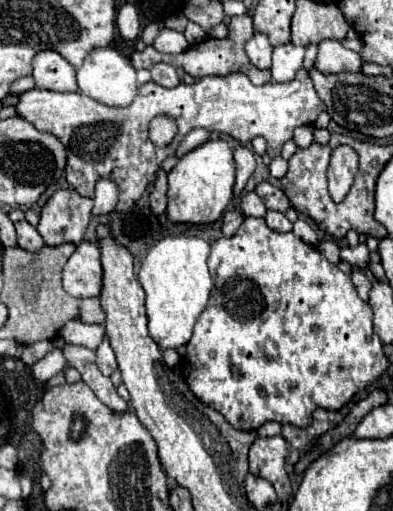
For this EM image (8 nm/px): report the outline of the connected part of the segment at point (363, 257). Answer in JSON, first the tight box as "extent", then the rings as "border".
{"extent":[340,243,370,269],"border":[[[360,243],[358,246],[354,247],[344,247],[340,251],[340,257],[342,261],[350,263],[352,267],[360,267],[360,269],[366,269],[368,263],[370,263],[370,251],[364,243]]]}

